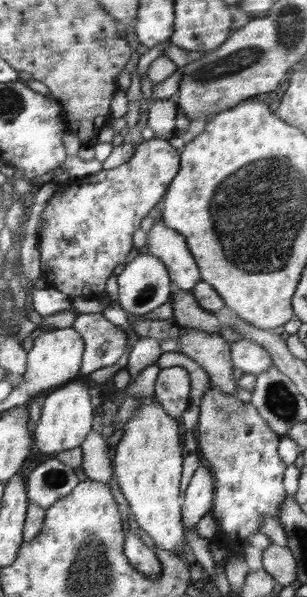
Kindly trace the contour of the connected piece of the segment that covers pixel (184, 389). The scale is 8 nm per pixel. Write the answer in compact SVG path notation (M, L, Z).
M183 366L160 369L155 383L155 398L171 416L180 417L189 408L189 374Z

